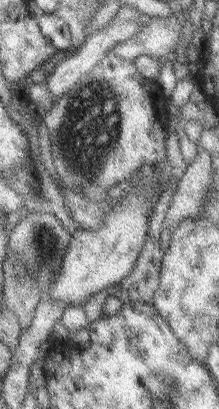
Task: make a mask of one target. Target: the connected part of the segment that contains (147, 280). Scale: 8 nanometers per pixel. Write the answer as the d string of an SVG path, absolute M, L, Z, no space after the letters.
M147 236L135 268L119 282L119 290L114 292L114 296L118 296L123 303L150 303L155 290L159 288L163 253L160 241L158 243Z

